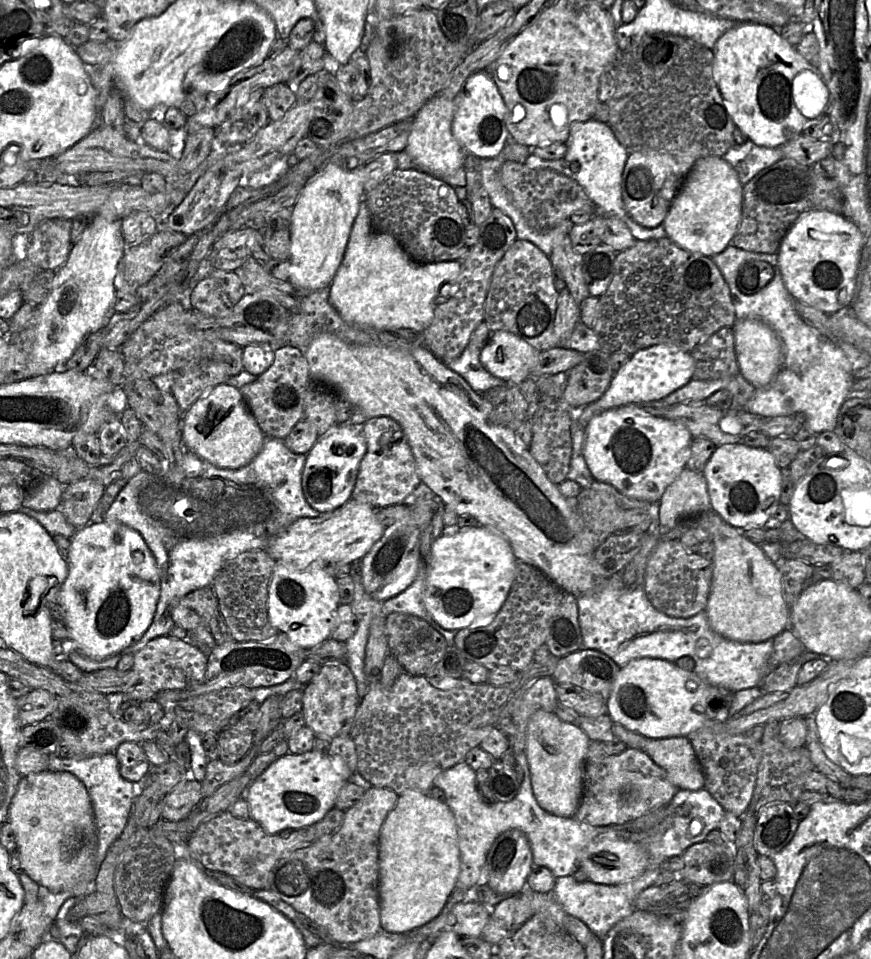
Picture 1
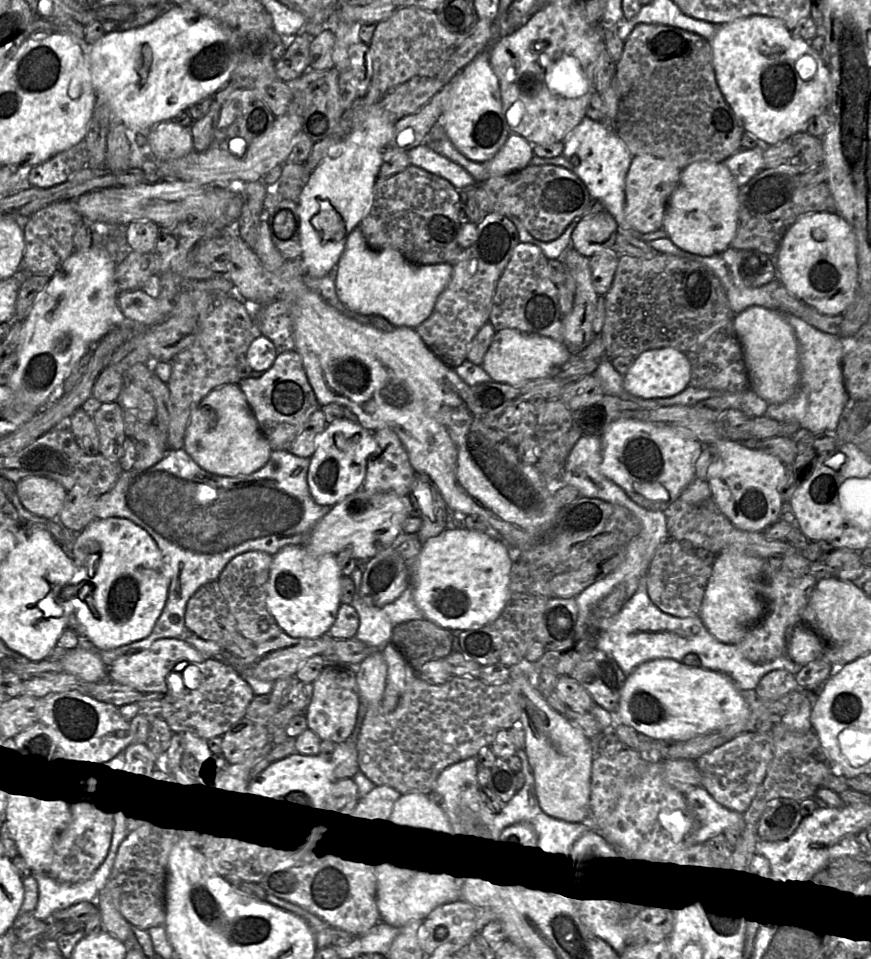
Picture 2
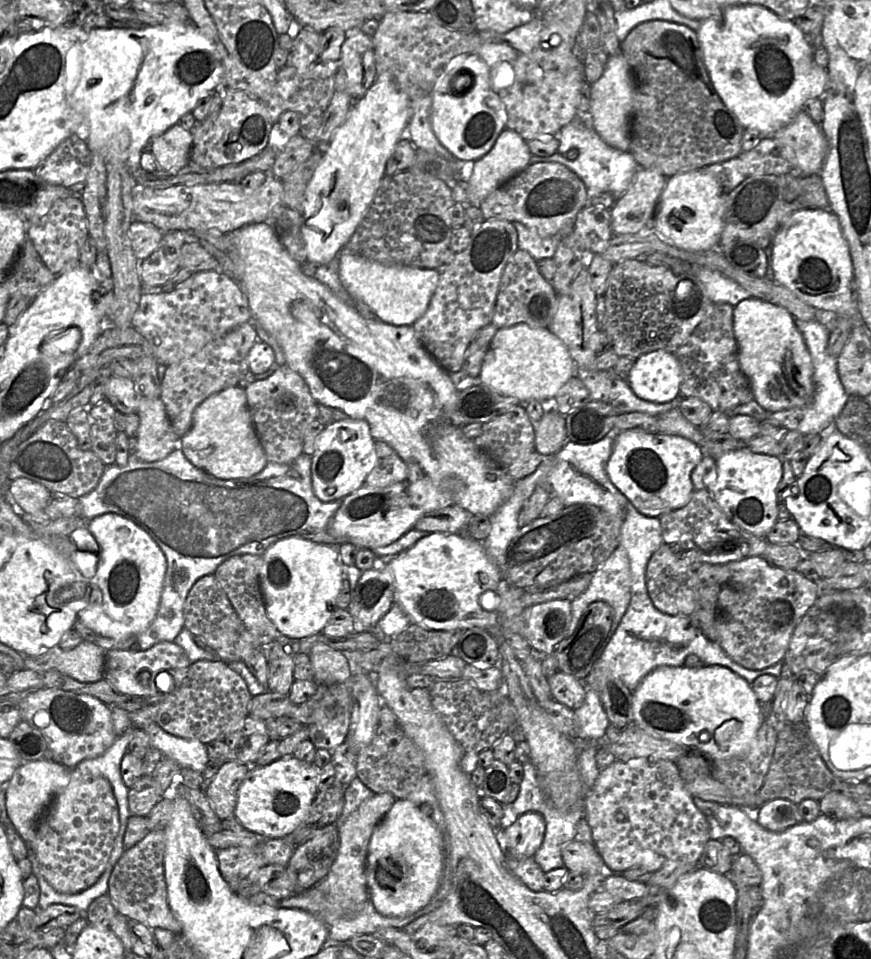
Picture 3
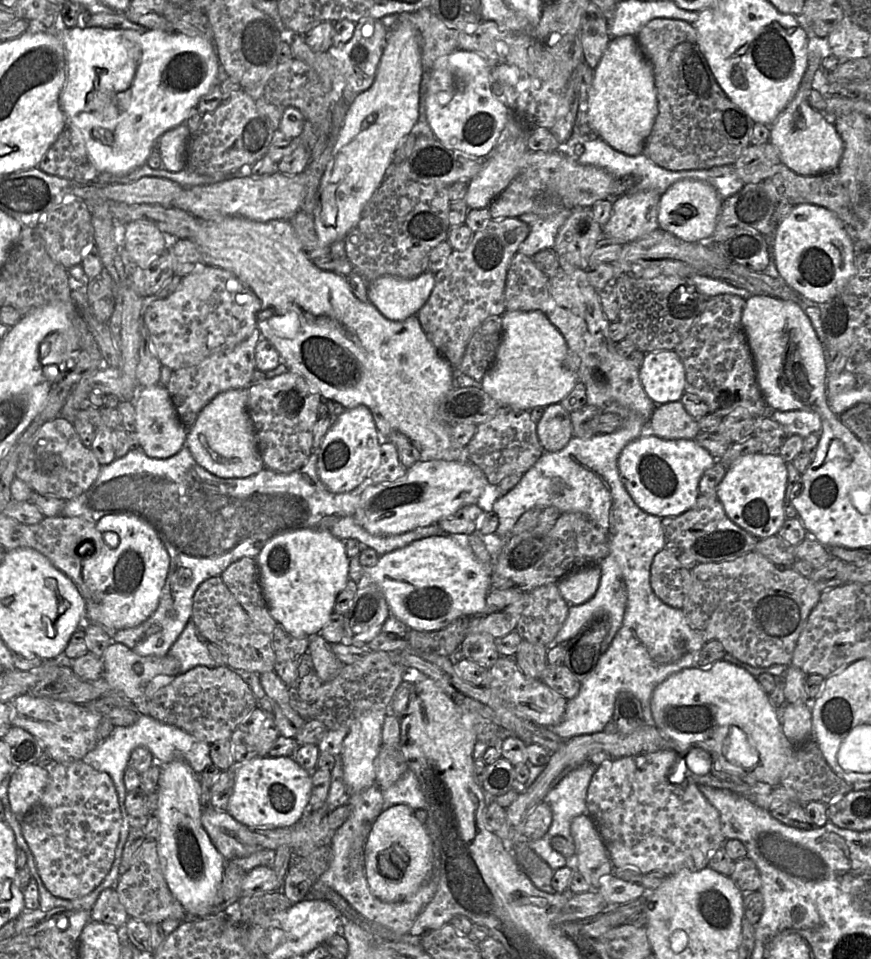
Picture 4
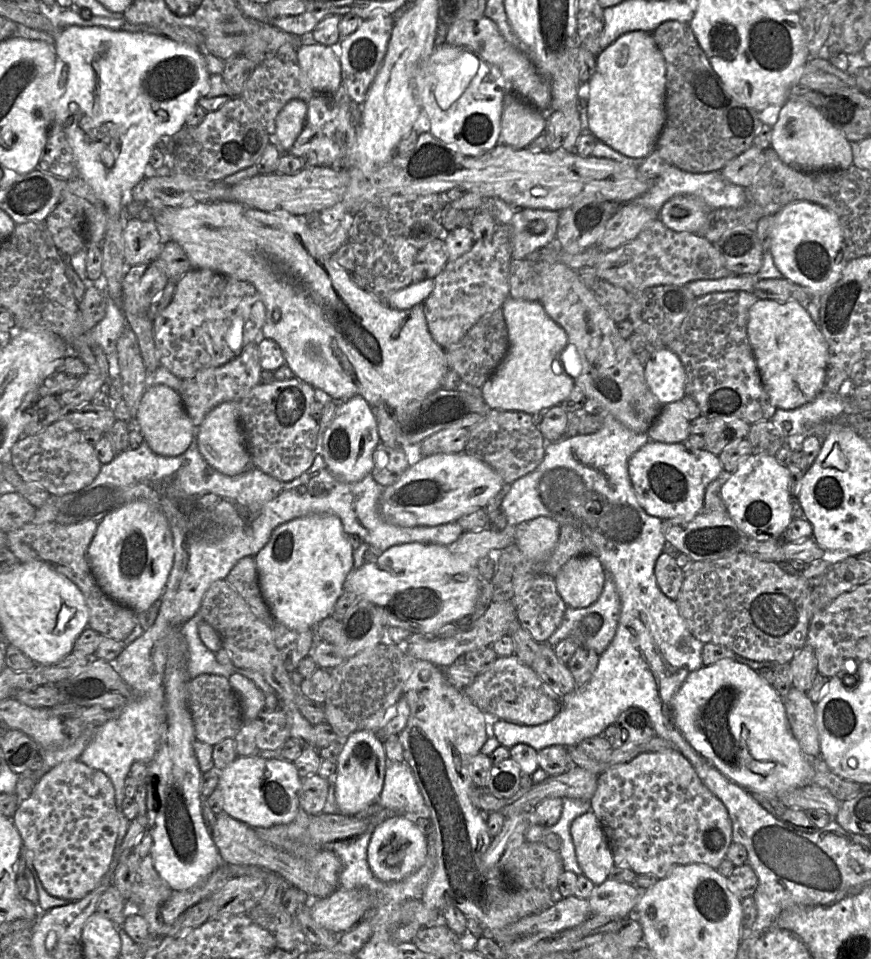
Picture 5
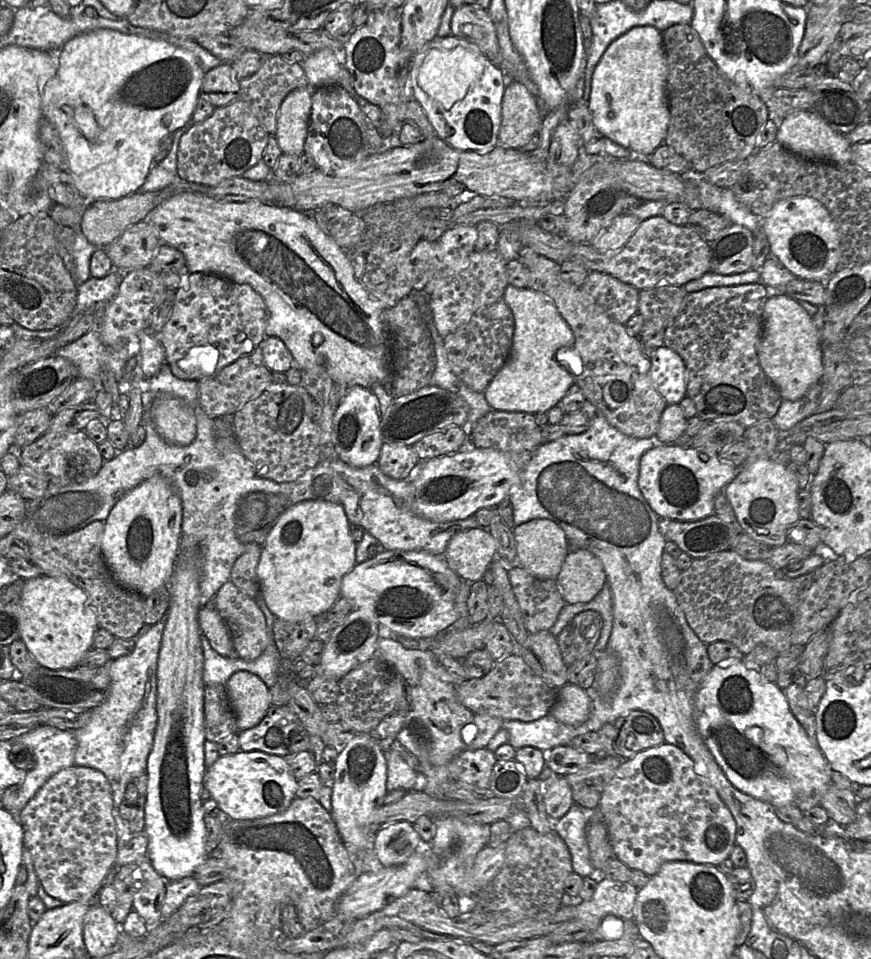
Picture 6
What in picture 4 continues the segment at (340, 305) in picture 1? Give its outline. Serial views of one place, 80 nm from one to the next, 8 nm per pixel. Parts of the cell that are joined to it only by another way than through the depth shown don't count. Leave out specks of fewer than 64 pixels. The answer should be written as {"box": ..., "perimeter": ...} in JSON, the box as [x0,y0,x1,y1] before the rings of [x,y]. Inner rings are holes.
{"box":[368,271,435,320],"perimeter":[[[424,271],[411,279],[382,276],[368,283],[368,301],[389,320],[417,315],[435,286],[435,274]]]}

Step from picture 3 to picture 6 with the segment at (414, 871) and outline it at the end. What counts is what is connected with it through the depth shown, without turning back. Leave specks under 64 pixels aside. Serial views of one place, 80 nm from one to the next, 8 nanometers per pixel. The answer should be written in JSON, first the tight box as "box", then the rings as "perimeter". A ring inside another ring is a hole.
{"box":[372,821,422,867],"perimeter":[[[396,821],[375,831],[372,852],[383,867],[404,863],[422,844],[412,824]]]}

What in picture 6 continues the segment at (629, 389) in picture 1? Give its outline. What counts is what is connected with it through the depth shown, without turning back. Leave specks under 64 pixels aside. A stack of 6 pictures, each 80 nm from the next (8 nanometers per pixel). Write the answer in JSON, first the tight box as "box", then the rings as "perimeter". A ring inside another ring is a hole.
{"box":[650,347,687,404],"perimeter":[[[668,347],[655,349],[650,378],[667,404],[680,404],[687,395],[687,369],[681,356]]]}

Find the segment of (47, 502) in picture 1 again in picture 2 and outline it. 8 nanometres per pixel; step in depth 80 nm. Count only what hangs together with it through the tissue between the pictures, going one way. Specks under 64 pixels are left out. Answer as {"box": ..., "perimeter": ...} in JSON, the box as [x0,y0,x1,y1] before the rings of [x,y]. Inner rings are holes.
{"box":[15,476,68,518],"perimeter":[[[28,476],[15,483],[15,492],[21,504],[36,516],[57,518],[68,491],[57,481]]]}

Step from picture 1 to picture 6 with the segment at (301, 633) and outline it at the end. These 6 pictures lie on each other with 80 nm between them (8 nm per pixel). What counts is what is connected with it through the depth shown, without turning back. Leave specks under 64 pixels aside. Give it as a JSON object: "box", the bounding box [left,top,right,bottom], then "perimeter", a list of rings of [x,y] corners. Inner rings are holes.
{"box":[257,500,356,622],"perimeter":[[[305,500],[287,508],[269,531],[257,566],[260,595],[275,618],[301,622],[328,611],[341,596],[343,577],[356,564],[356,547],[342,505]]]}

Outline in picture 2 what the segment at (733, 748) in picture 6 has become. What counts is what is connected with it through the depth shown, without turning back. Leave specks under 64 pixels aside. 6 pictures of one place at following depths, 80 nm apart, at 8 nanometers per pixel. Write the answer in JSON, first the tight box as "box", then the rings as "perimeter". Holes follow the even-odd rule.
{"box":[615,659,750,742],"perimeter":[[[655,659],[641,663],[626,676],[615,724],[629,726],[651,739],[681,742],[730,726],[745,725],[750,708],[743,693],[726,675],[702,667],[686,666],[673,659]]]}

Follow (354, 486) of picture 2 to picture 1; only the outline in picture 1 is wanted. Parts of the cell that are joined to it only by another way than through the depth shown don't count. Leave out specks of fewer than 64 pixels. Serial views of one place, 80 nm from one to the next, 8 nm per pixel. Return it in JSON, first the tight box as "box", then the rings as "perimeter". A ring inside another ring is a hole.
{"box":[302,424,367,513],"perimeter":[[[335,424],[320,435],[306,455],[302,473],[302,490],[308,504],[319,513],[327,513],[344,505],[350,498],[367,451],[361,425]]]}

